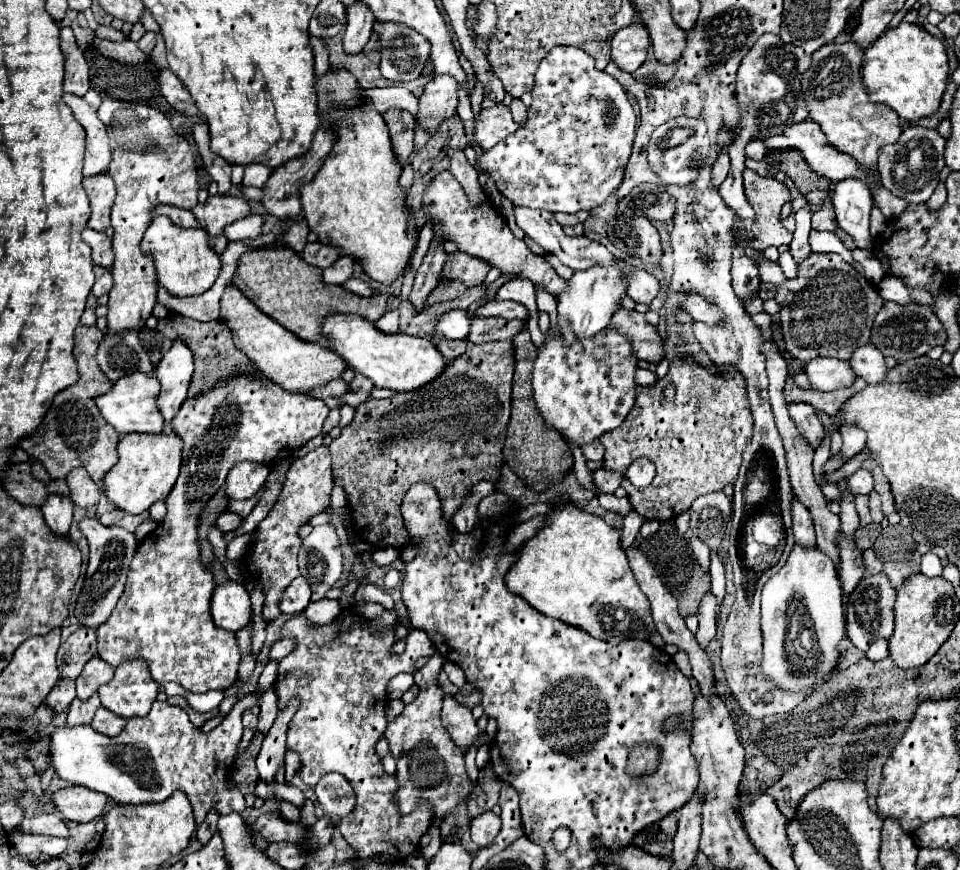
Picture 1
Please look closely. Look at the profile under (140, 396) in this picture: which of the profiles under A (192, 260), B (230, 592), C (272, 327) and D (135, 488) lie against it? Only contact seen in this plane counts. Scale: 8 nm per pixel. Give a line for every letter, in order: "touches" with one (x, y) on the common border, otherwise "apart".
A: apart
B: apart
C: apart
D: touches (143, 433)

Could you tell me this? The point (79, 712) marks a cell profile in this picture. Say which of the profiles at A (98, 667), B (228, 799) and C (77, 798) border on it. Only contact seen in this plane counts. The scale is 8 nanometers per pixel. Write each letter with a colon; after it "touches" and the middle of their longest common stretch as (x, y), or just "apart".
A: touches (87, 698)
B: touches (77, 725)
C: apart

